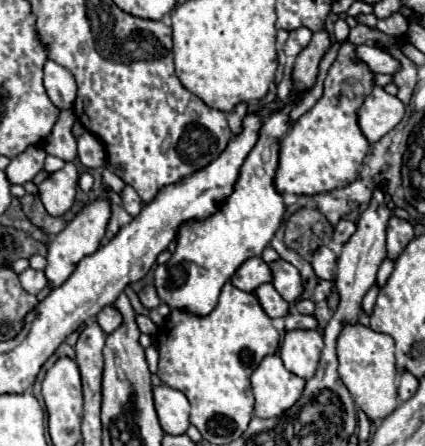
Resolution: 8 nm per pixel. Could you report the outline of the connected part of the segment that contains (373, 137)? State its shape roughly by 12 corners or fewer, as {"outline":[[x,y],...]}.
{"outline":[[375,86],[357,110],[367,142],[399,124],[403,102]]}

